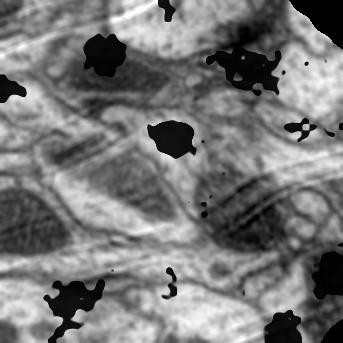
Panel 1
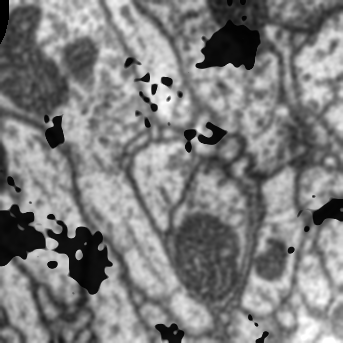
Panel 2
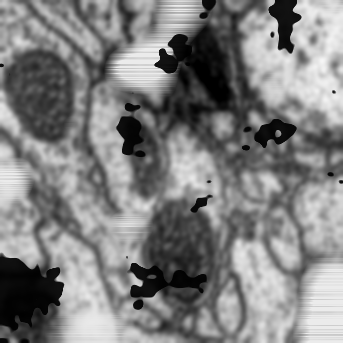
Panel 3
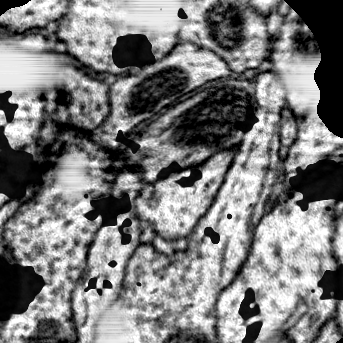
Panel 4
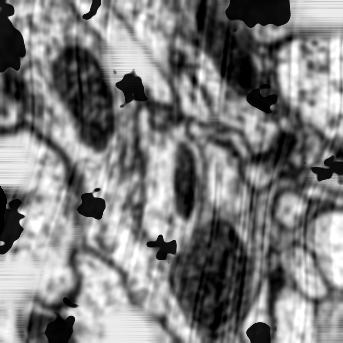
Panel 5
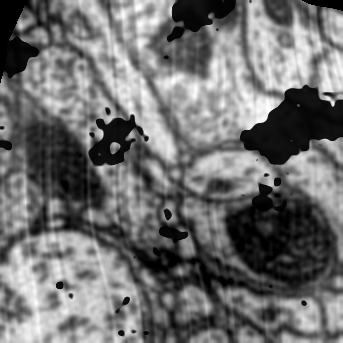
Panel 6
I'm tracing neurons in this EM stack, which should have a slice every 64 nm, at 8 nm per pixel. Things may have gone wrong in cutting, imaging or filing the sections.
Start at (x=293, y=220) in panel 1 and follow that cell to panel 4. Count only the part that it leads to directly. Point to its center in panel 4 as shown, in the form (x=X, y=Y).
(x=224, y=25)

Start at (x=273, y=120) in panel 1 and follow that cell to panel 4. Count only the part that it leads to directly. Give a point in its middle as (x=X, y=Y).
(x=161, y=37)

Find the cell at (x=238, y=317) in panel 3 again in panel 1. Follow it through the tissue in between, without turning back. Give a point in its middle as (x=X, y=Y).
(x=310, y=204)

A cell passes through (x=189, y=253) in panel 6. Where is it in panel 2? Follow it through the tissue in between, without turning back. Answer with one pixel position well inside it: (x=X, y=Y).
(x=240, y=167)

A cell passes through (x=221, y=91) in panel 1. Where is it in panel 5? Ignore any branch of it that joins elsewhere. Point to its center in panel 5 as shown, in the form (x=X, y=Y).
(x=286, y=209)

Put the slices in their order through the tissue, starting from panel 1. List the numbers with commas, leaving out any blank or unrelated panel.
1, 3, 5, 6, 2, 4

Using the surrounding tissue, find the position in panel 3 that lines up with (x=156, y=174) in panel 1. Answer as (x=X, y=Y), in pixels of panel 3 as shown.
(x=163, y=167)

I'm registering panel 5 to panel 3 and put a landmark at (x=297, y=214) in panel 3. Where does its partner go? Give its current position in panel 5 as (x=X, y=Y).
(x=312, y=240)

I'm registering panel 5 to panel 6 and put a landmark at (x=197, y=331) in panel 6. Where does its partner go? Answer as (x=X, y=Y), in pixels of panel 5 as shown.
(x=318, y=220)

